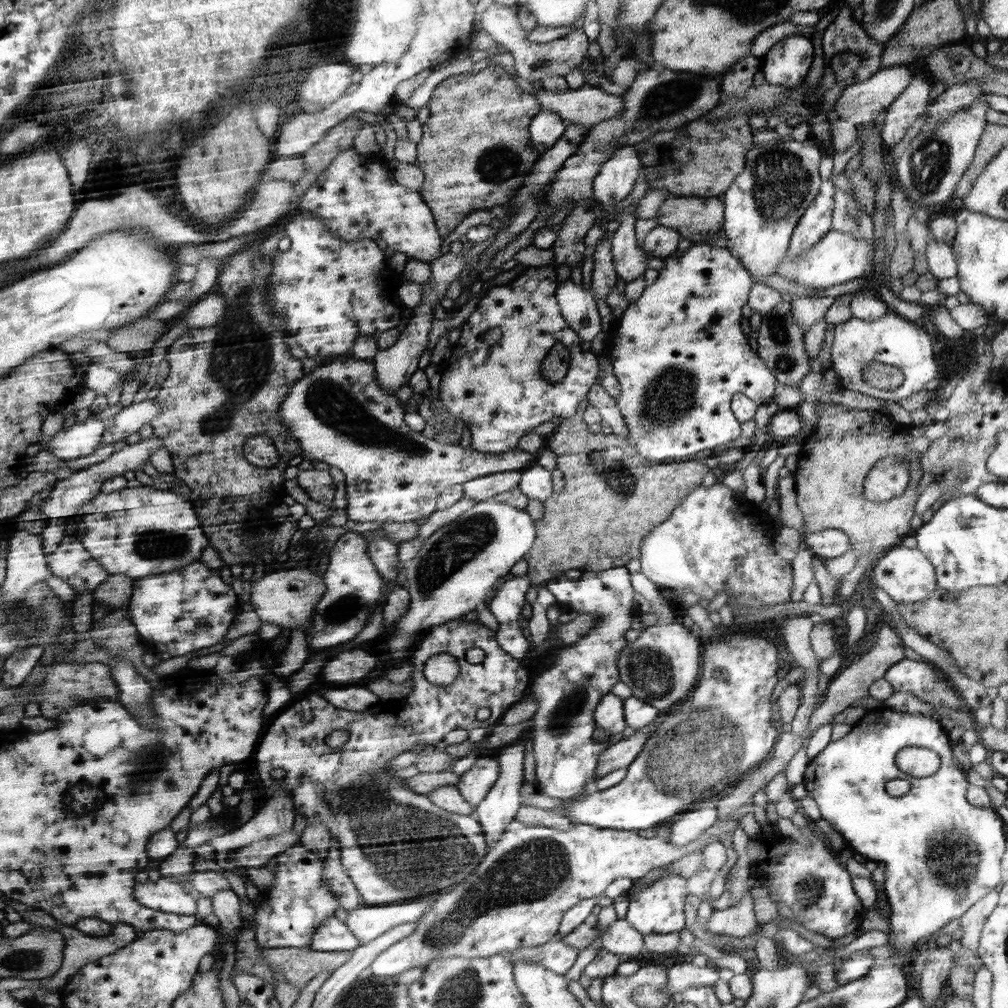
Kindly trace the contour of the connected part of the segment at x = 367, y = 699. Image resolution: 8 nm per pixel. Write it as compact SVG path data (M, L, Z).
M338 686L322 688L320 695L333 705L352 712L362 712L373 706L379 698L362 686Z

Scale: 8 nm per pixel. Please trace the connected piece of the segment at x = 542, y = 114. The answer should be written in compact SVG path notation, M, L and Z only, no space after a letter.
M541 109L538 114L534 115L529 124L529 132L539 156L552 148L553 144L556 144L557 140L560 140L565 134L565 130L566 124L559 112L552 109Z

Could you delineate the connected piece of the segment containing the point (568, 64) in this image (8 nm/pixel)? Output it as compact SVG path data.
M492 3L480 18L482 29L497 44L501 44L507 52L514 56L515 69L517 76L520 78L528 78L528 80L540 82L546 76L566 76L570 70L578 68L580 62L586 58L588 54L589 38L582 29L576 28L573 32L568 33L566 37L552 39L547 43L538 43L527 39L527 32L522 27L518 19L517 12L514 8L499 3Z

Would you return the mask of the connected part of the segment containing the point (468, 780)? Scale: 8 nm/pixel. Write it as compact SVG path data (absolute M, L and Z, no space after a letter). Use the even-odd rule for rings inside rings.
M492 755L478 757L474 766L460 775L458 792L475 808L482 803L501 776L501 764Z

